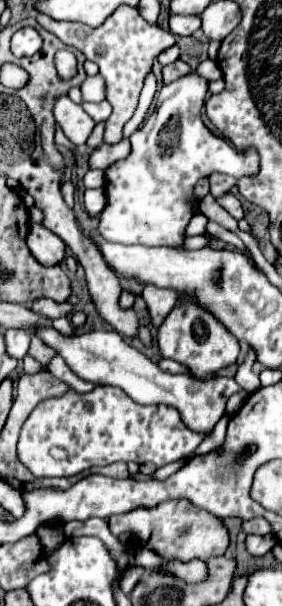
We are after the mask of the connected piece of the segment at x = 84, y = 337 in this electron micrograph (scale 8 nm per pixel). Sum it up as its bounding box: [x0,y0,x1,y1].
[36,326,240,436]

